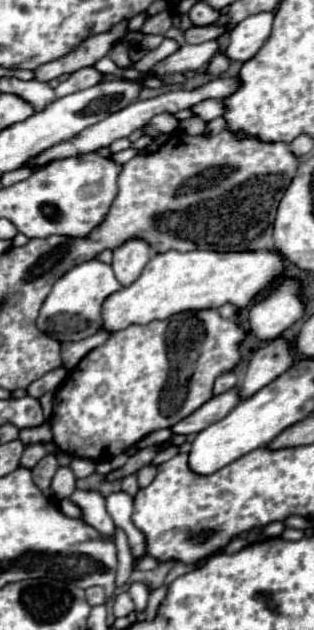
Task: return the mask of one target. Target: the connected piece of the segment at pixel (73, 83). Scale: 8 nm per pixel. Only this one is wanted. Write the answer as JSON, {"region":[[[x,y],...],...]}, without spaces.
{"region":[[[82,68],[78,72],[74,72],[68,80],[60,82],[58,88],[56,88],[56,96],[66,96],[66,94],[72,94],[72,92],[78,92],[78,90],[84,90],[84,88],[90,88],[94,84],[100,82],[100,72],[94,70],[94,68]]]}

